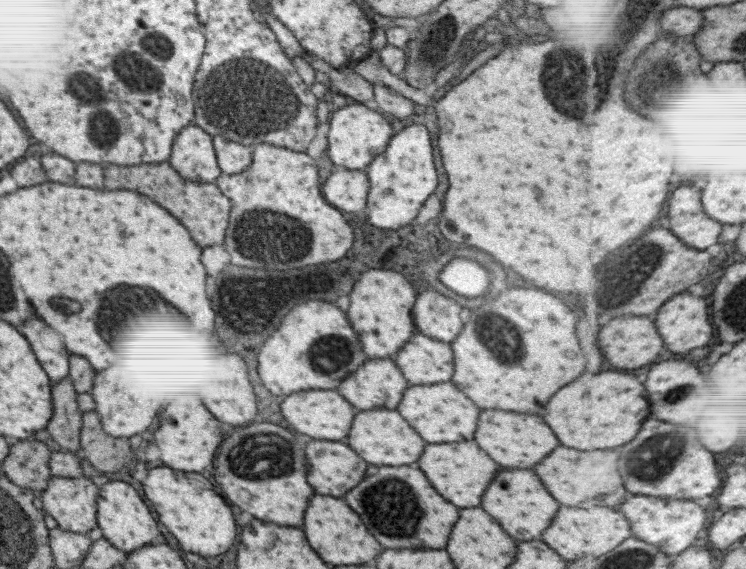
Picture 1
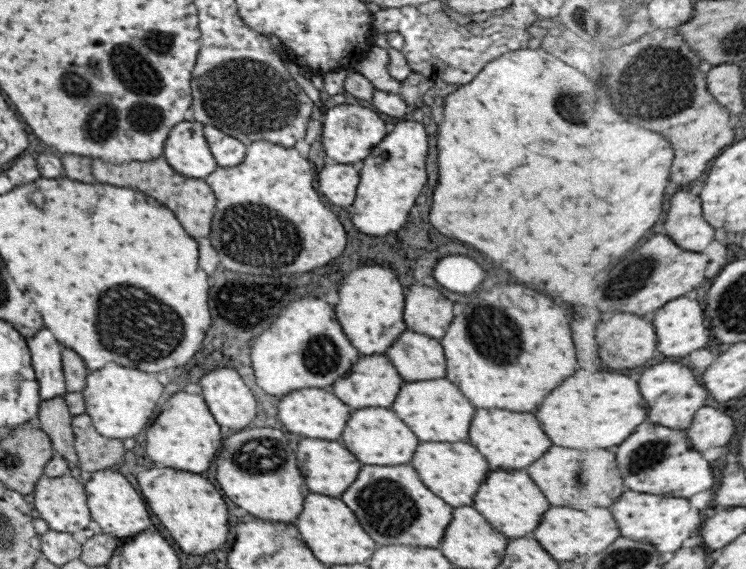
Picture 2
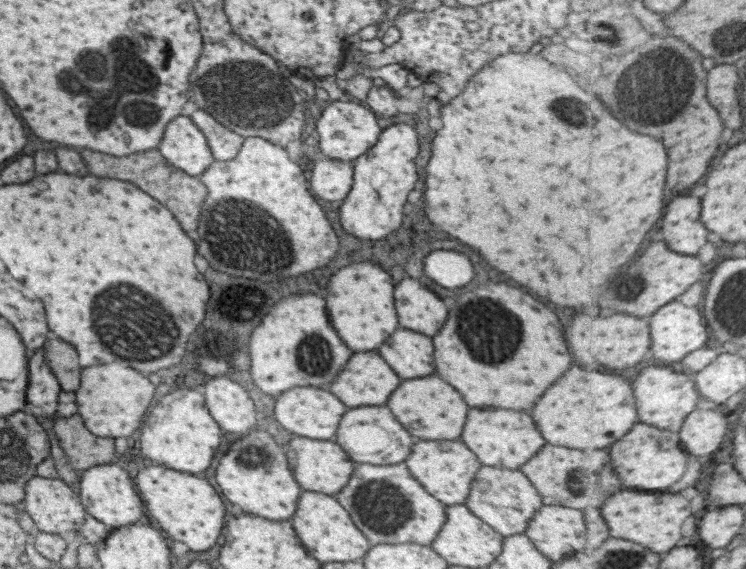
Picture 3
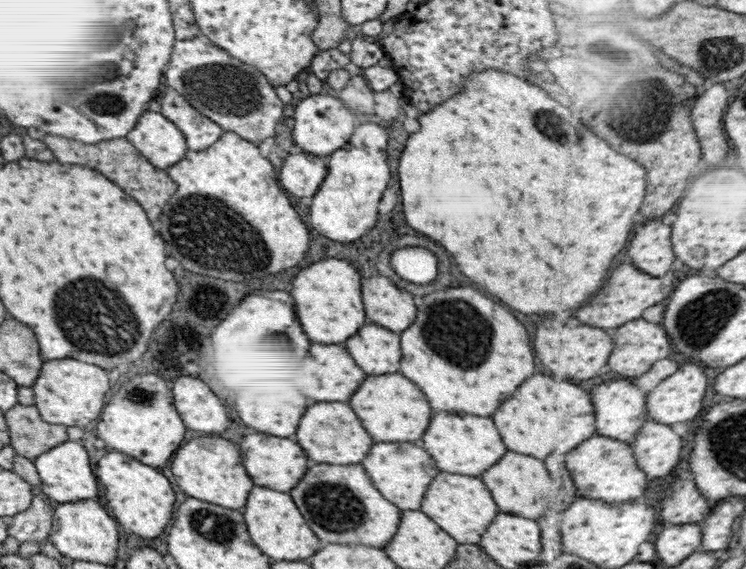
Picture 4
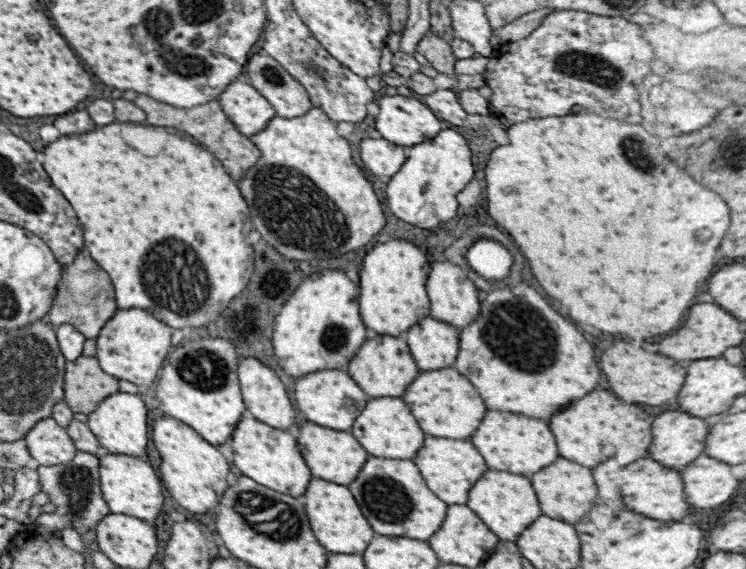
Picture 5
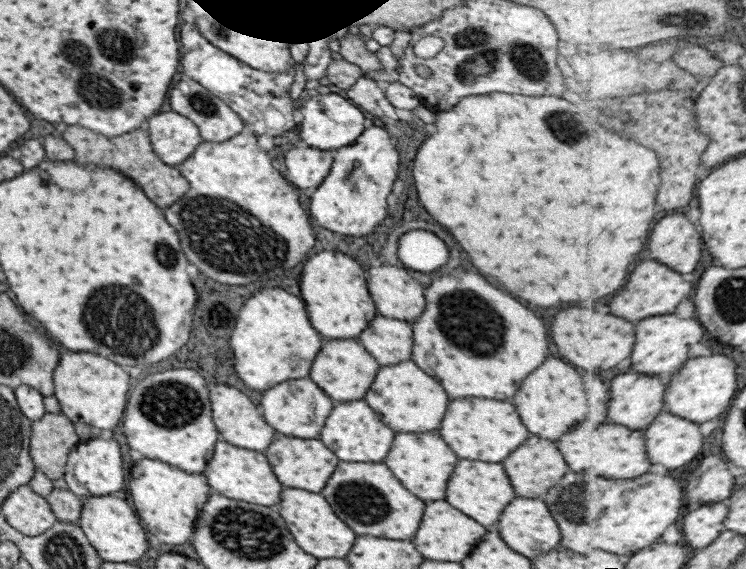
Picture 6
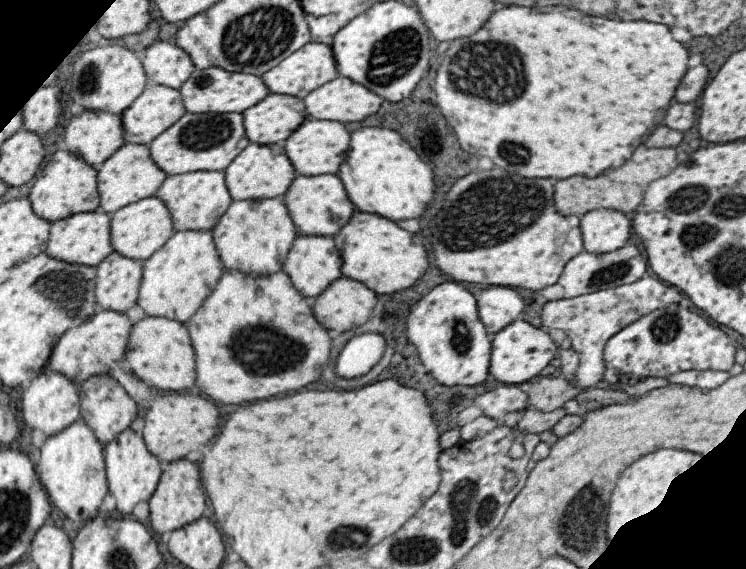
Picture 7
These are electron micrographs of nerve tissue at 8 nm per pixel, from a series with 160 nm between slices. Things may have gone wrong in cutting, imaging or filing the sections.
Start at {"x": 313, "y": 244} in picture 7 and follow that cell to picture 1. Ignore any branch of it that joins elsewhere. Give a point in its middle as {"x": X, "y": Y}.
{"x": 423, "y": 361}

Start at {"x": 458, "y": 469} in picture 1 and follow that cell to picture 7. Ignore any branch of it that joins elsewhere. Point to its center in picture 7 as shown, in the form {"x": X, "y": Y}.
{"x": 198, "y": 198}

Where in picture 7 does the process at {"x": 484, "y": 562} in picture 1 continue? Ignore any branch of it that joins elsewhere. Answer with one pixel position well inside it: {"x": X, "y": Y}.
{"x": 127, "y": 175}

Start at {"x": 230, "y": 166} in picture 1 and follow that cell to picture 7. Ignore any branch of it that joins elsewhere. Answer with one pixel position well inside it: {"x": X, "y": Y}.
{"x": 585, "y": 272}

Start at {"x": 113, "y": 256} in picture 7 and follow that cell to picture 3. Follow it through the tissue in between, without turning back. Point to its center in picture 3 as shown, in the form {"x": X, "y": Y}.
{"x": 550, "y": 471}

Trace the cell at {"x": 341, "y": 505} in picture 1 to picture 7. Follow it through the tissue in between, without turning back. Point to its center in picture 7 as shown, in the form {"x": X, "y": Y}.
{"x": 214, "y": 89}

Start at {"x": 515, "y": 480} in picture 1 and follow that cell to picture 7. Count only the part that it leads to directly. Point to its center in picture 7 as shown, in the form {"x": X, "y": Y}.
{"x": 137, "y": 230}

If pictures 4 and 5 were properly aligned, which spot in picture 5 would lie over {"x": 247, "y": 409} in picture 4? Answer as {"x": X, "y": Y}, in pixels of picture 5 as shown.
{"x": 309, "y": 400}

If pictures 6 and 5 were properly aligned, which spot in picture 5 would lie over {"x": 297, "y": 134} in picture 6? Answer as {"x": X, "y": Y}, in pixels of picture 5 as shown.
{"x": 366, "y": 121}

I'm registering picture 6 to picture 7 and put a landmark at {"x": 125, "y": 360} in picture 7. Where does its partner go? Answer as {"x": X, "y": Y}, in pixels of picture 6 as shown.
{"x": 577, "y": 414}

